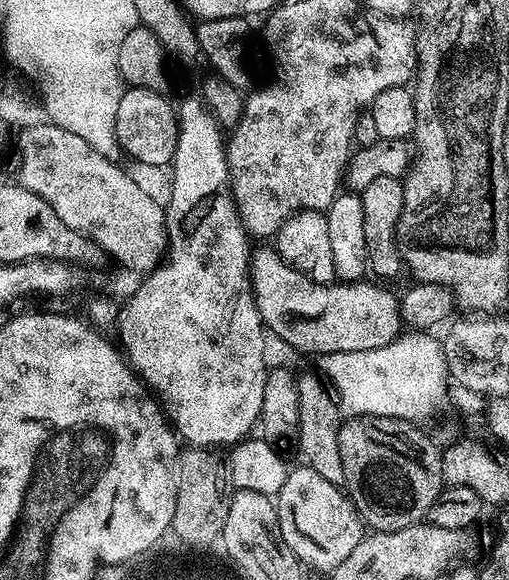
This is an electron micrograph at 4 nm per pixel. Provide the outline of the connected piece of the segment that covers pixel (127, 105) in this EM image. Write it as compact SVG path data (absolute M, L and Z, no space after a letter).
M129 87L121 97L119 111L116 112L116 133L120 147L142 164L160 168L173 161L178 147L178 117L173 107L155 90Z

